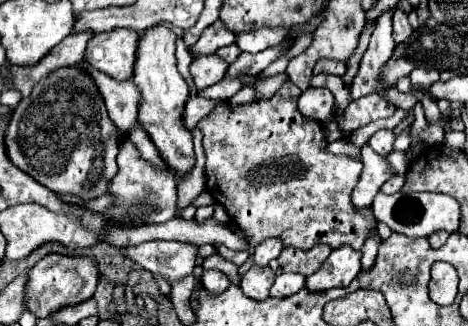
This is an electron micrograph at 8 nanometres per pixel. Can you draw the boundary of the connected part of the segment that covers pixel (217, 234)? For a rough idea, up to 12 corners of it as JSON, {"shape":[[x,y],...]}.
{"shape":[[212,217],[170,219],[142,229],[118,229],[106,243],[114,247],[144,241],[182,241],[192,245],[248,245]]}

